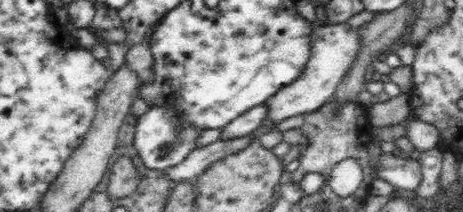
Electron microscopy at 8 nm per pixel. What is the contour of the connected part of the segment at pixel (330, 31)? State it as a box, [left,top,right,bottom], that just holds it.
[262,25,359,130]

